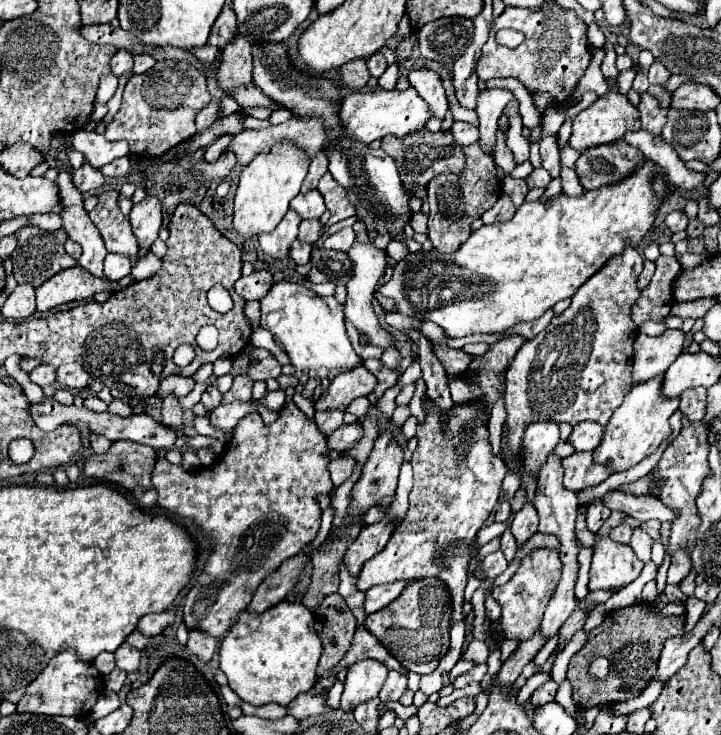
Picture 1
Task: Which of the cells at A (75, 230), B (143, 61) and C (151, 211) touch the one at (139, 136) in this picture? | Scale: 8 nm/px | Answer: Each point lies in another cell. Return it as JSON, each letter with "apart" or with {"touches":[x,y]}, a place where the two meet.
{"A":"apart","B":{"touches":[146,70]},"C":"apart"}

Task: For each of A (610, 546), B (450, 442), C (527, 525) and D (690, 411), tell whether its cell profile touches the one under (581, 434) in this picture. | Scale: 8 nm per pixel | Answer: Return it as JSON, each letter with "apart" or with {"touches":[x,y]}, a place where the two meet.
{"A":"apart","B":"apart","C":"apart","D":"apart"}

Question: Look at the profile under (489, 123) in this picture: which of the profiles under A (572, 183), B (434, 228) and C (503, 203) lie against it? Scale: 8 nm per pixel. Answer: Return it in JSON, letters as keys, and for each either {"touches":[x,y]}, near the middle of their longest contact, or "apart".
{"A":"apart","B":{"touches":[483,150]},"C":"apart"}

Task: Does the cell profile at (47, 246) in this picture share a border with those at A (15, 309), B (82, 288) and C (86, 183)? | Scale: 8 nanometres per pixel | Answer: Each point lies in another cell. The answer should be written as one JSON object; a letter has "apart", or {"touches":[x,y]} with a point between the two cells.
{"A":{"touches":[29,284]},"B":{"touches":[56,274]},"C":"apart"}

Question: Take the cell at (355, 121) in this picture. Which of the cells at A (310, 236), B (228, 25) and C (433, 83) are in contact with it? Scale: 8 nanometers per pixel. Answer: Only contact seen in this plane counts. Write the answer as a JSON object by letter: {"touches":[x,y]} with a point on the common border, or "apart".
{"A":"apart","B":"apart","C":{"touches":[423,99]}}

